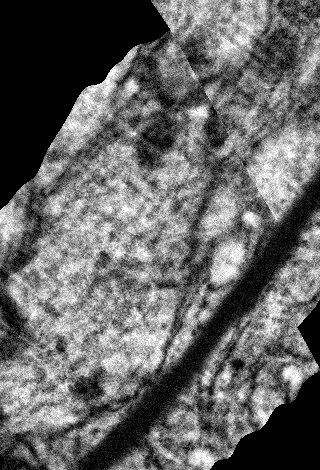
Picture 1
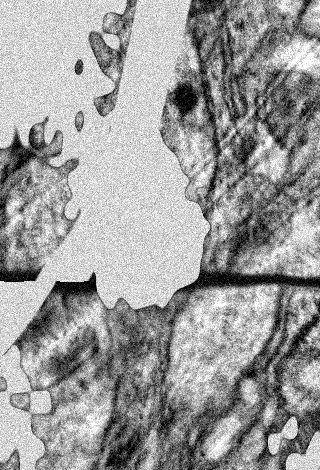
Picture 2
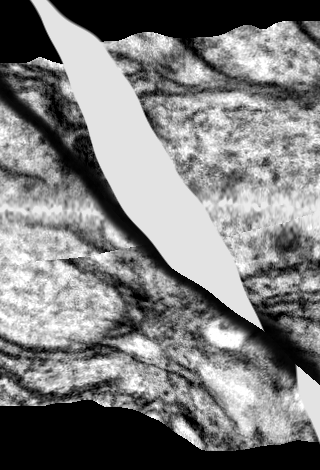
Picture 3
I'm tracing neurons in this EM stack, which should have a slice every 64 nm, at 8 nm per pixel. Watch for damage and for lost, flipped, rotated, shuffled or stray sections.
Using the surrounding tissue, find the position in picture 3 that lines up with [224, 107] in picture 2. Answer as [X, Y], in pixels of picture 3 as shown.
[273, 290]

